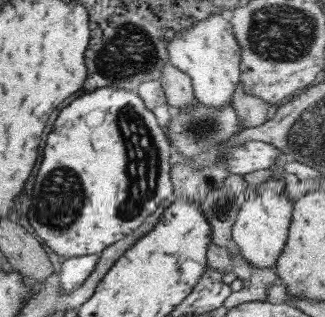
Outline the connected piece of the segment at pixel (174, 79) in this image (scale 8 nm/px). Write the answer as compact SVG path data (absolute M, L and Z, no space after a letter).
M169 62L164 63L166 66L162 68L159 81L166 102L172 107L190 108L195 98L190 77Z

